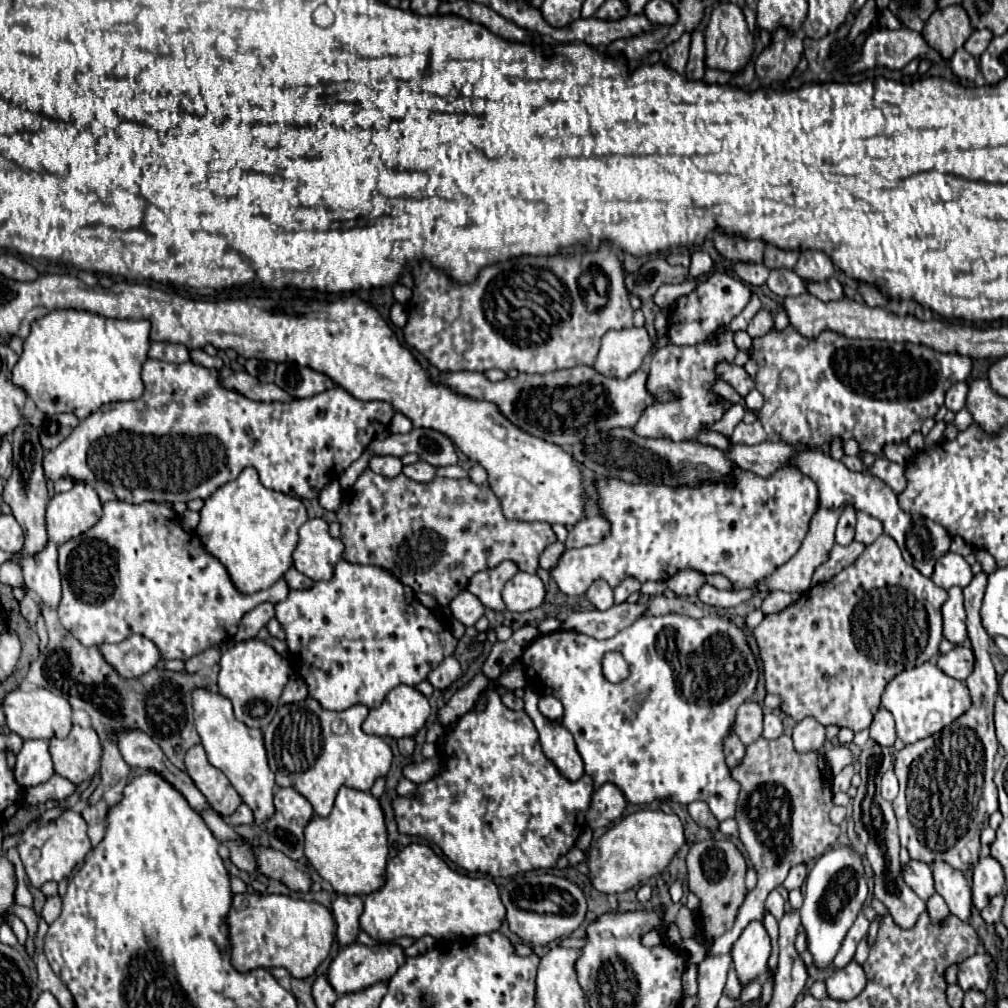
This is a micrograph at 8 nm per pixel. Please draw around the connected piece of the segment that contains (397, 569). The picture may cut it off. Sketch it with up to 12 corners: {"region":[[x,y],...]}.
{"region":[[365,470],[343,492],[343,560],[439,606],[473,574],[535,574],[557,540],[489,484]]}

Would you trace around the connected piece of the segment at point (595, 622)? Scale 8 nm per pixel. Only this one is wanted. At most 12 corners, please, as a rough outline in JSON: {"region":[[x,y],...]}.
{"region":[[645,604],[573,612],[563,630],[613,638],[643,616]]}

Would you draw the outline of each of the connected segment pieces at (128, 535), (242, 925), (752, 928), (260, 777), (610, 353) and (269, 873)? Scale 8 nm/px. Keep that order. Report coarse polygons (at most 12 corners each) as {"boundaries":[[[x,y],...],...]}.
{"boundaries":[[[105,502],[59,546],[61,624],[187,660],[261,602],[171,506]],[[237,894],[227,916],[239,972],[309,978],[335,922],[319,902]],[[751,922],[733,946],[745,986],[767,974],[771,938]],[[193,688],[193,718],[209,762],[255,824],[273,812],[275,774],[263,734],[229,698]],[[643,326],[609,330],[595,370],[627,378],[653,340]],[[251,846],[259,874],[309,892],[305,864],[273,848]]]}

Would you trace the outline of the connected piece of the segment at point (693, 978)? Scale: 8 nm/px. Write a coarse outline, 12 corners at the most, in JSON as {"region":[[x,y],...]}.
{"region":[[691,962],[683,974],[683,994],[697,994],[697,966]]}

